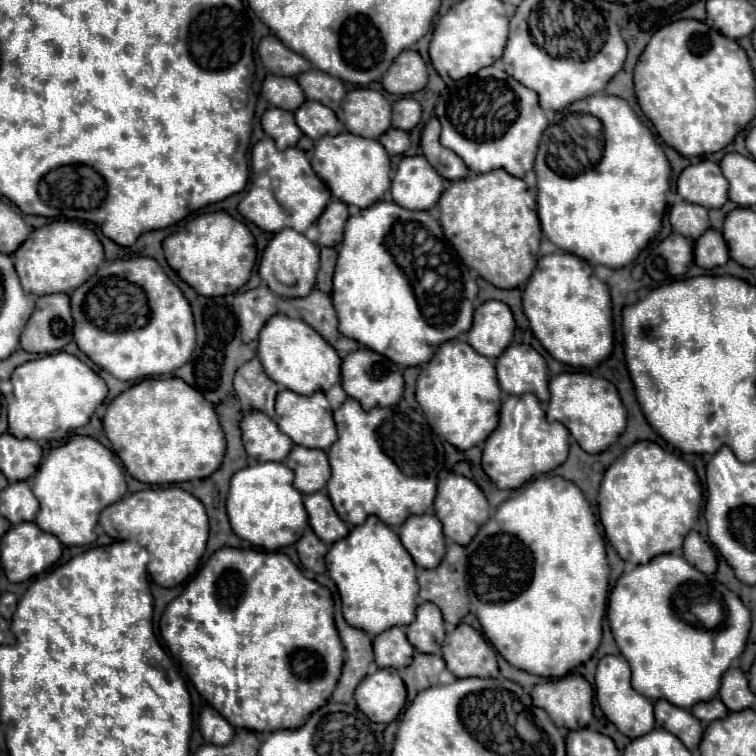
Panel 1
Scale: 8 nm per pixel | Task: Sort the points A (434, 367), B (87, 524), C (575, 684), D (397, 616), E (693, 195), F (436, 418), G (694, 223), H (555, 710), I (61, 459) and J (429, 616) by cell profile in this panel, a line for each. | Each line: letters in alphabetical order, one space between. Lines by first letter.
A F
B I
C H
D
E
G
J

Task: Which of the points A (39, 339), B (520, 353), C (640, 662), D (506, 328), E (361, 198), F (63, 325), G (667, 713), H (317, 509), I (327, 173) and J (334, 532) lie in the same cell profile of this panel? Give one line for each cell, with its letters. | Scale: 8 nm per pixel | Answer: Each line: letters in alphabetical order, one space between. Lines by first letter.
A F
B
C
D
E I
G
H J

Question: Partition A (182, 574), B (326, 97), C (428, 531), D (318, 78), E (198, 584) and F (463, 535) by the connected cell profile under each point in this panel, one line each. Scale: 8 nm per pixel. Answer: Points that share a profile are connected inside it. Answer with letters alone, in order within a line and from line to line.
A
B D
C
E
F

